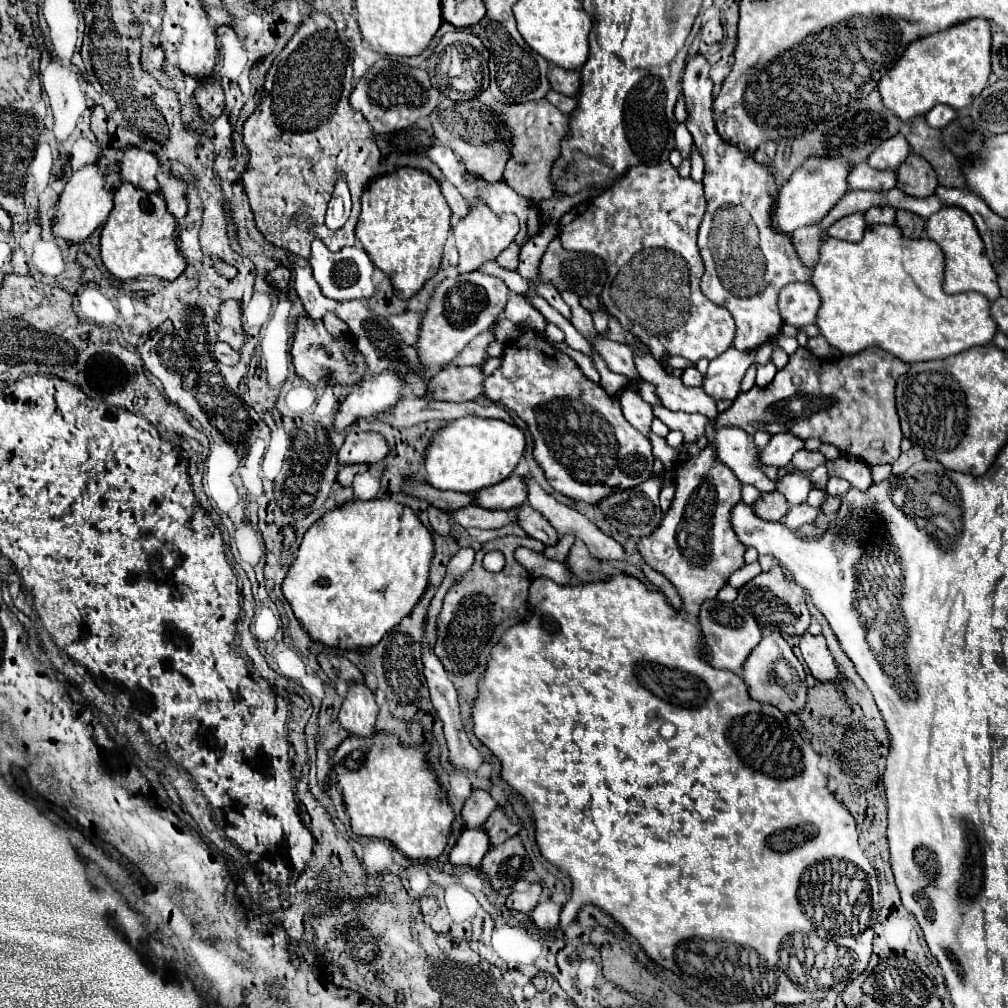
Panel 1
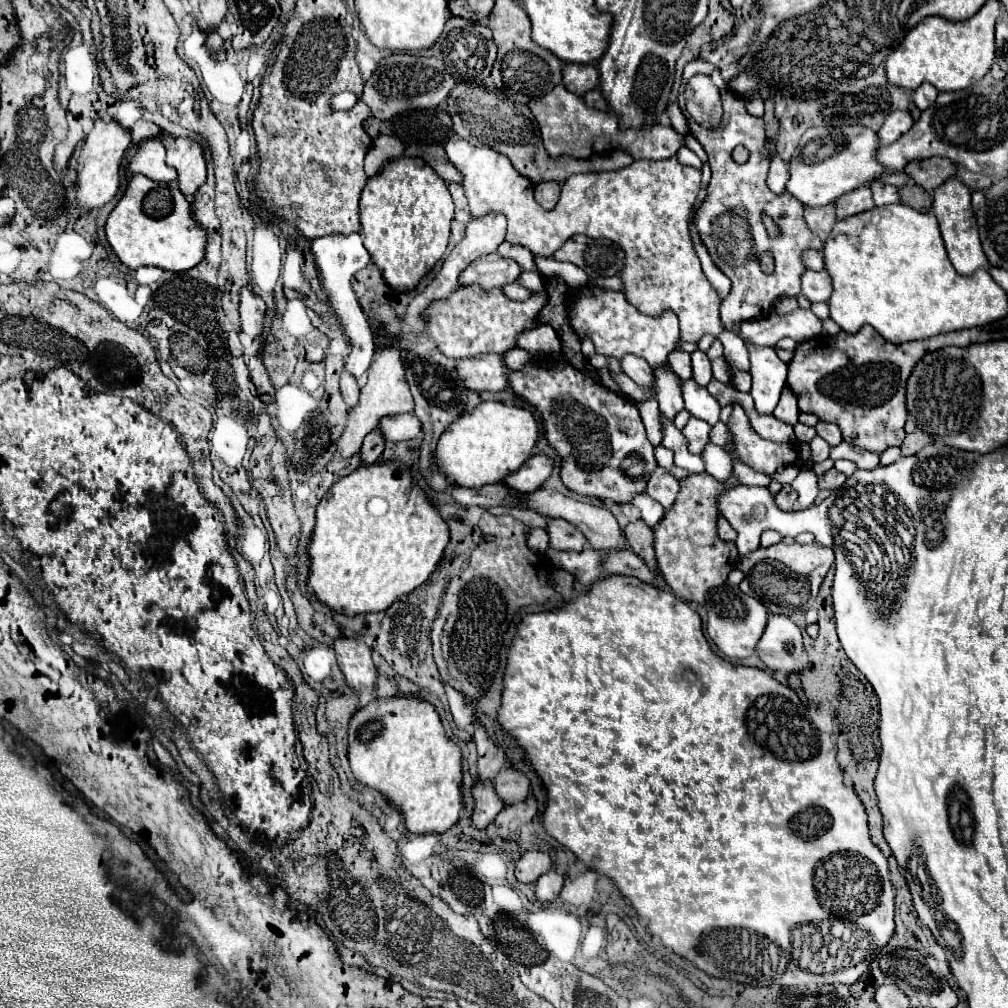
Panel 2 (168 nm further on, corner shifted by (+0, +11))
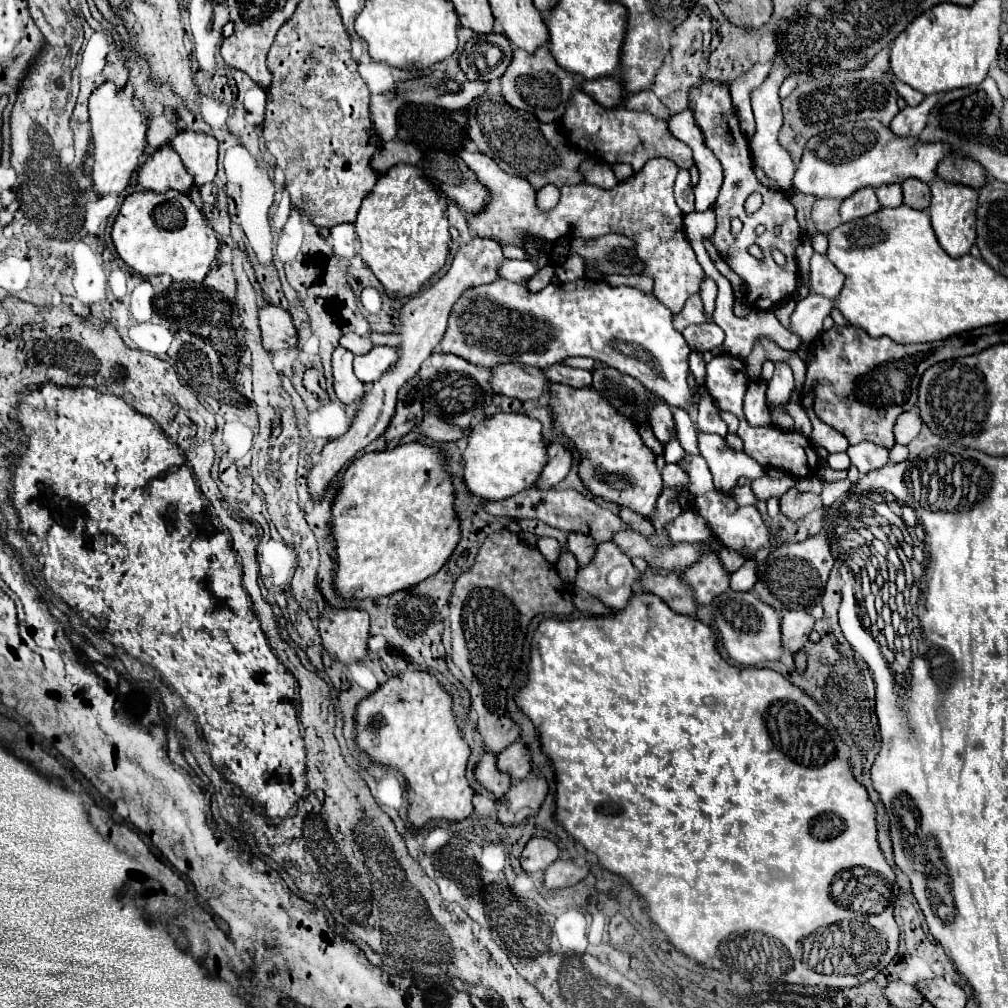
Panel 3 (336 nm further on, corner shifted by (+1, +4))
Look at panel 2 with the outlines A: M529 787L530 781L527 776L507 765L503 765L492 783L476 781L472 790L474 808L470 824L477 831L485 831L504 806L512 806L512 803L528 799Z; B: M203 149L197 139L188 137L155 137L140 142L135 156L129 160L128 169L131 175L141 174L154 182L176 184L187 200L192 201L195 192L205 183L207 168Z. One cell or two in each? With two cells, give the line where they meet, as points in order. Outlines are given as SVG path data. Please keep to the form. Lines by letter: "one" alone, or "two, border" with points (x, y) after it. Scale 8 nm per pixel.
A: two, border (492, 782), (497, 797), (504, 805)
B: two, border (163, 138), (165, 162), (176, 171), (174, 182)

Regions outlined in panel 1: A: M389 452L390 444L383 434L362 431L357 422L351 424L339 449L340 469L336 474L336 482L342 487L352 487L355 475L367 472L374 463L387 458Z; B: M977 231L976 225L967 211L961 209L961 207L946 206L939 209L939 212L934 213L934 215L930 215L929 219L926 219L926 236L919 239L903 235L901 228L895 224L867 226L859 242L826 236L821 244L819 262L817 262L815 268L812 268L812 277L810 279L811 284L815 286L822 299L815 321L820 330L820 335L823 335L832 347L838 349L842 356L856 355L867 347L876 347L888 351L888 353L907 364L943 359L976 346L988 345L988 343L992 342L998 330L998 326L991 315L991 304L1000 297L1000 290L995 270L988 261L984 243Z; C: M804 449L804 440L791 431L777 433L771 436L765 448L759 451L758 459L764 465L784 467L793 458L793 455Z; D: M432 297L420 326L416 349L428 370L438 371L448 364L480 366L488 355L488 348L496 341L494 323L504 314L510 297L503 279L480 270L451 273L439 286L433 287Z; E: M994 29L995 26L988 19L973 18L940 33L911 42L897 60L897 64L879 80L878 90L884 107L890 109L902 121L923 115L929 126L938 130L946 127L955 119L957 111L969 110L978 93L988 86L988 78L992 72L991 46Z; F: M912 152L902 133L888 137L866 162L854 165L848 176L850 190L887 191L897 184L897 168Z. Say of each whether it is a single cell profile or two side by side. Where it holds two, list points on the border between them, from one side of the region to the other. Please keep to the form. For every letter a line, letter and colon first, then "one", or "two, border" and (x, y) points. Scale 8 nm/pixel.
A: two, border (340, 466), (360, 462), (366, 463), (369, 466)
B: two, border (926, 236), (938, 246), (944, 257), (942, 288), (950, 293), (976, 291), (991, 302)
C: one
D: two, border (493, 326), (489, 326), (475, 336), (450, 361), (451, 363)
E: two, border (956, 111), (949, 104), (938, 102), (924, 116)
F: two, border (866, 161), (875, 168), (893, 168), (895, 170)

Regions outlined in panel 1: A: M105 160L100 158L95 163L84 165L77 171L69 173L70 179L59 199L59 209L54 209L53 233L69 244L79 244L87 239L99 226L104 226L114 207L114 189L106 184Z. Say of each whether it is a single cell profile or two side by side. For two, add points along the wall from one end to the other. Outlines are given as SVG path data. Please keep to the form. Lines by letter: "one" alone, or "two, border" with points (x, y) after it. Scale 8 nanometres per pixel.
A: one

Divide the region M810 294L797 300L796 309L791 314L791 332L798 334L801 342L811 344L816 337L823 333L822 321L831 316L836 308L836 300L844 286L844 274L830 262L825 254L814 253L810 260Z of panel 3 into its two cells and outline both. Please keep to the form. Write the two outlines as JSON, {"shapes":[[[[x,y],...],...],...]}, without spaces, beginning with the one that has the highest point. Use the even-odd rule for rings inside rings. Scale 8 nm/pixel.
{"shapes":[[[[814,253],[810,260],[810,290],[818,296],[835,301],[844,286],[844,274],[830,262],[825,254]]],[[[810,292],[797,300],[796,309],[791,314],[791,332],[798,334],[801,342],[811,344],[823,333],[822,321],[831,316],[836,301]]]]}

